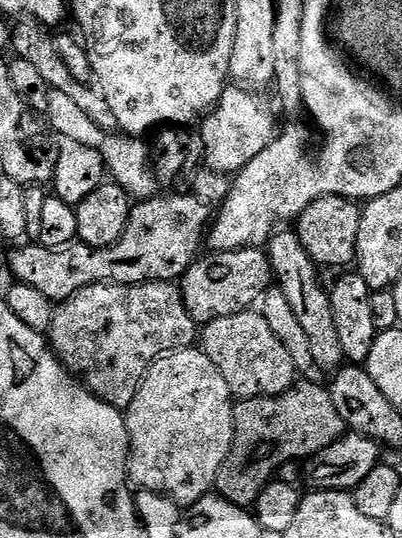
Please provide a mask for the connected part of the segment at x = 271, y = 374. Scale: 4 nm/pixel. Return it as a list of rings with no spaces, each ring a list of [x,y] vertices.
[[[257,310],[241,311],[238,315],[220,317],[205,324],[200,331],[200,343],[212,365],[220,369],[220,377],[228,381],[228,389],[235,400],[283,395],[295,386],[299,378],[300,372],[292,353],[284,347],[284,341],[272,333],[272,325],[268,325]]]

